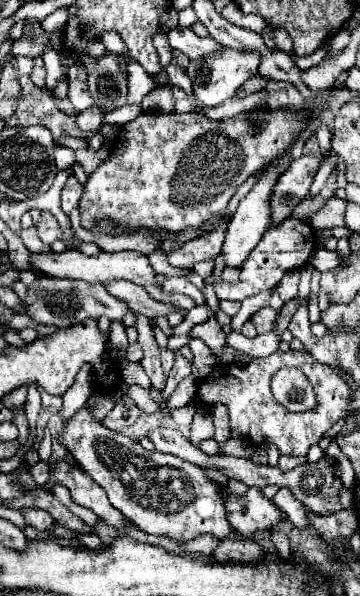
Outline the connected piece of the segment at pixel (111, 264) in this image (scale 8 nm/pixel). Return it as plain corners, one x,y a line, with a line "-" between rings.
66,249
64,253
32,253
30,255
30,269
36,273
36,271
42,271
44,275
48,277
58,277
58,279
82,279
82,281
88,281
88,283
110,283
110,281
118,281
118,279
126,279
126,281
132,281
140,287
146,289
146,293
160,301
160,303
168,303
172,305
174,309
180,309
180,311
190,311
196,307
196,303
188,297
188,295
182,295
182,293
164,293
162,291
162,285
156,283
156,273
154,269
150,267
150,261
146,255
140,255
136,251
118,251
118,253
100,253
98,257
86,257
82,255
78,249

